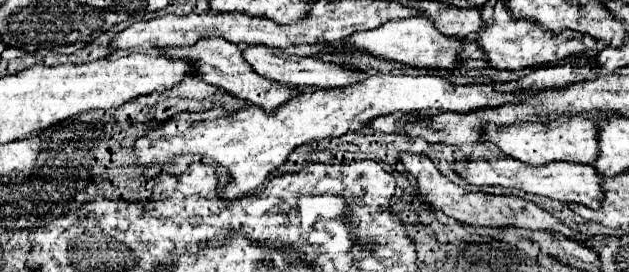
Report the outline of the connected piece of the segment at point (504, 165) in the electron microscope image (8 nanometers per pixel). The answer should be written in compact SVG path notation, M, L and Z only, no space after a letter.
M481 142L475 152L467 154L467 164L457 164L455 172L461 174L469 184L499 184L505 188L519 188L525 192L533 192L539 196L547 196L551 200L559 200L559 202L575 202L575 204L583 204L587 208L599 210L599 206L603 204L603 188L601 188L601 180L603 176L589 164L571 164L571 162L549 162L545 166L531 166L525 162L519 162L511 156L505 156L501 150L491 150L489 142Z

